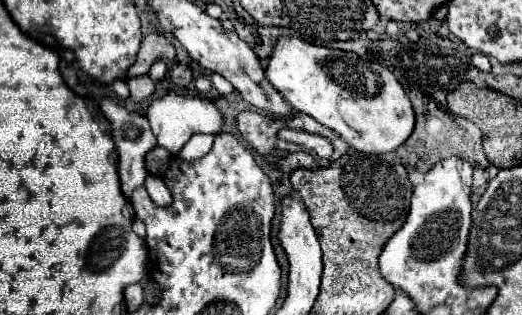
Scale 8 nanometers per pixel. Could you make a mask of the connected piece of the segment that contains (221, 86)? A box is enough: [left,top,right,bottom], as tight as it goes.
[211,74,235,96]

